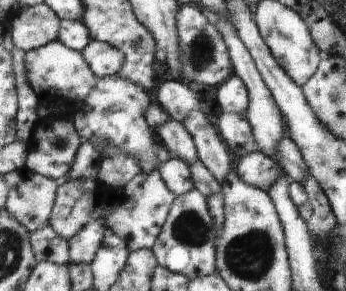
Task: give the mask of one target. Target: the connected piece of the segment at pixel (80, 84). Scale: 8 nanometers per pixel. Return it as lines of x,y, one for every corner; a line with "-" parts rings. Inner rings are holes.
59,39
51,41
38,49
25,53
25,70
31,88
38,96
40,103
47,107
70,109
78,102
84,101
90,95
97,83
97,77
82,52
66,47

